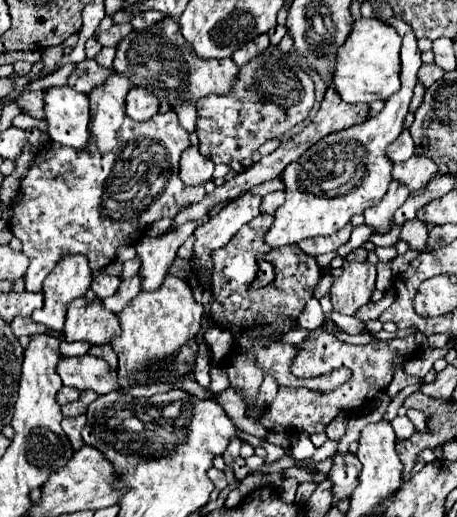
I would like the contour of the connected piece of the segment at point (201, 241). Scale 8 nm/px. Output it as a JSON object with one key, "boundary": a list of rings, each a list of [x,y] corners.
{"boundary":[[[242,194],[240,198],[236,198],[234,202],[230,202],[228,206],[224,206],[216,216],[212,216],[208,222],[200,224],[196,230],[194,230],[194,254],[192,254],[192,260],[194,260],[194,266],[192,266],[192,272],[194,276],[190,276],[188,284],[192,286],[194,290],[194,300],[198,300],[200,304],[212,304],[212,280],[210,280],[210,270],[212,270],[212,252],[216,248],[224,248],[230,238],[244,226],[248,224],[252,218],[256,218],[260,214],[260,198],[258,196],[250,196],[250,194]]]}

